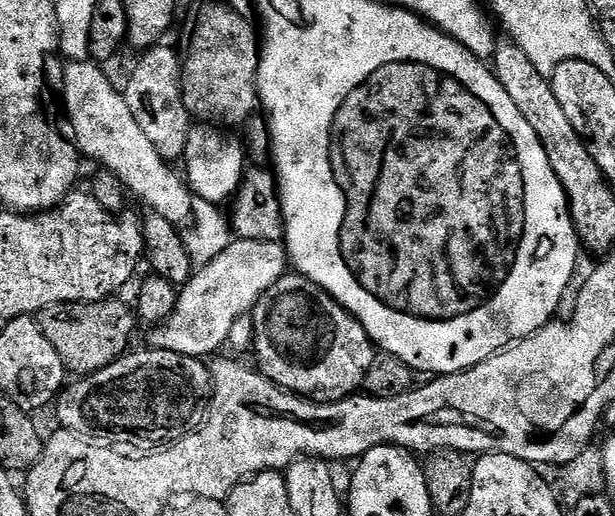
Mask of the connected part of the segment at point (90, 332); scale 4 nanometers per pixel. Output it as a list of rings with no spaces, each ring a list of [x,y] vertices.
[[[112,297],[96,303],[58,303],[39,312],[37,318],[41,333],[49,337],[53,349],[57,349],[57,357],[61,357],[64,368],[70,374],[72,371],[72,376],[92,375],[128,354],[137,315],[121,300],[122,298]]]

